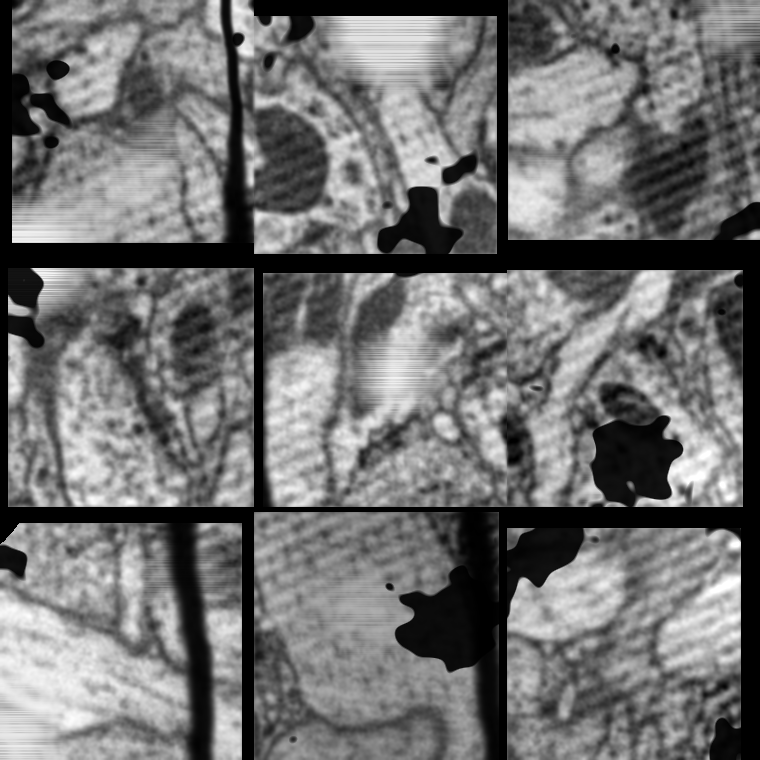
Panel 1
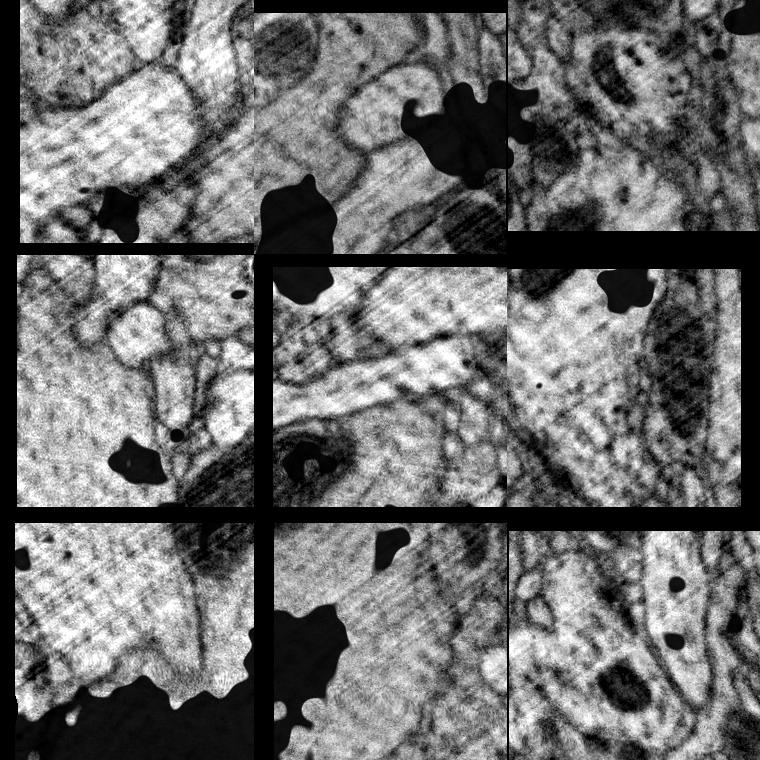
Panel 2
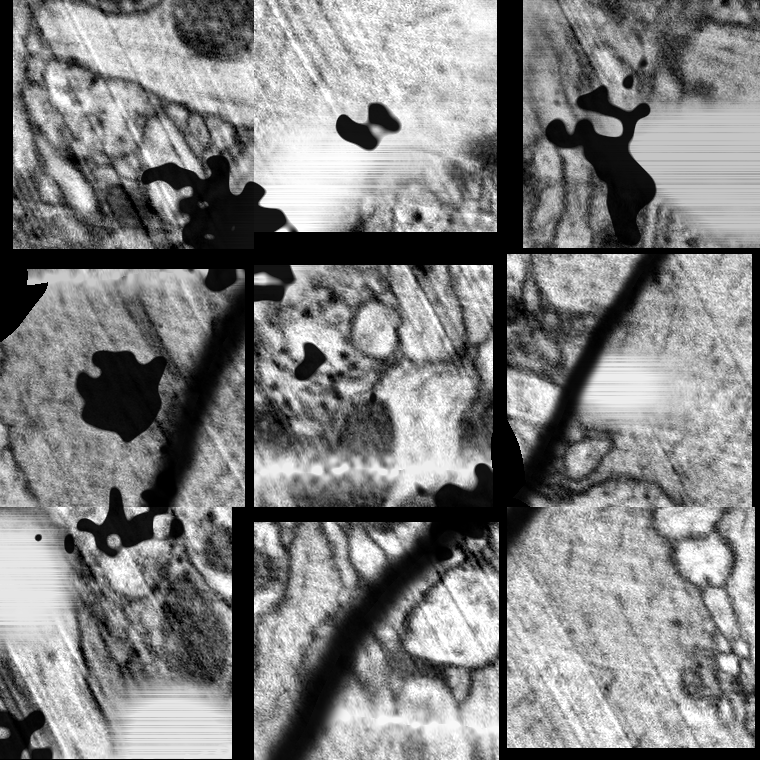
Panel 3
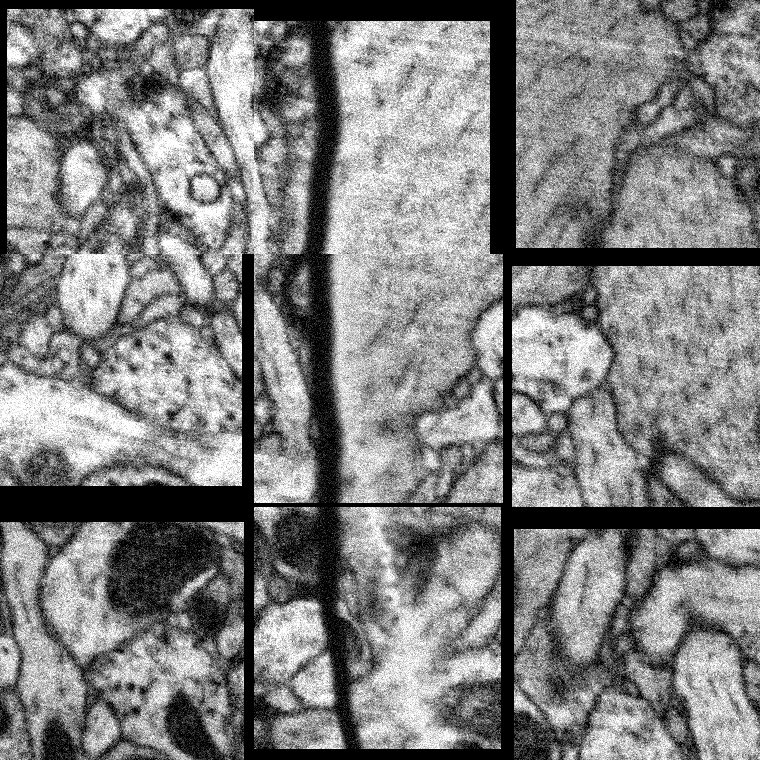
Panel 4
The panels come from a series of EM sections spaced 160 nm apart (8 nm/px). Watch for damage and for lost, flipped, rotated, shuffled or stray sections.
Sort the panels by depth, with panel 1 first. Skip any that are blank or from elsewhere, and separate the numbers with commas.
1, 2, 4, 3

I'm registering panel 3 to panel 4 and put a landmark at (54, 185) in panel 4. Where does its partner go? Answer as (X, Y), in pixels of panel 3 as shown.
(741, 79)

